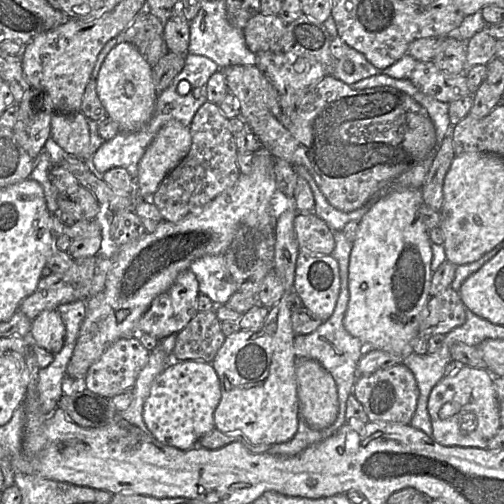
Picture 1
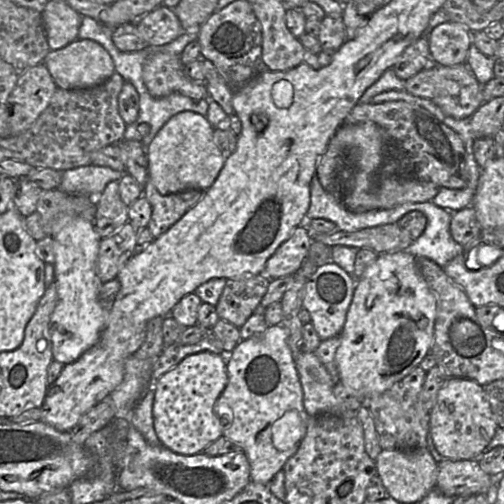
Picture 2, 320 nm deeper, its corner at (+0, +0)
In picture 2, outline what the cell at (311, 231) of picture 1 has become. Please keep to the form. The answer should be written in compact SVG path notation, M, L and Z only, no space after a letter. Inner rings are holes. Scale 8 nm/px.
M304 225L297 226L268 259L264 275L276 279L295 273L304 263L312 240L313 235Z

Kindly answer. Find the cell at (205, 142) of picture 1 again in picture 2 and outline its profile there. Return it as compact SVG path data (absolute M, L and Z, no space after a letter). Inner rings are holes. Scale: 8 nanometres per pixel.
M151 180L143 187L143 196L151 205L151 219L147 225L154 239L165 233L190 208L202 198L200 190L186 190L175 194L162 195Z

